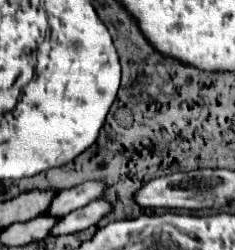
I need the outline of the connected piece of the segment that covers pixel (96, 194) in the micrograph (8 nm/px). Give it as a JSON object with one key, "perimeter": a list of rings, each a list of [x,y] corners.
{"perimeter":[[[84,182],[70,190],[60,190],[52,198],[52,202],[44,214],[52,216],[52,218],[62,218],[62,216],[70,214],[72,210],[78,210],[78,208],[86,206],[88,202],[100,198],[102,192],[104,190],[100,188],[100,184],[92,184],[92,182]]]}

